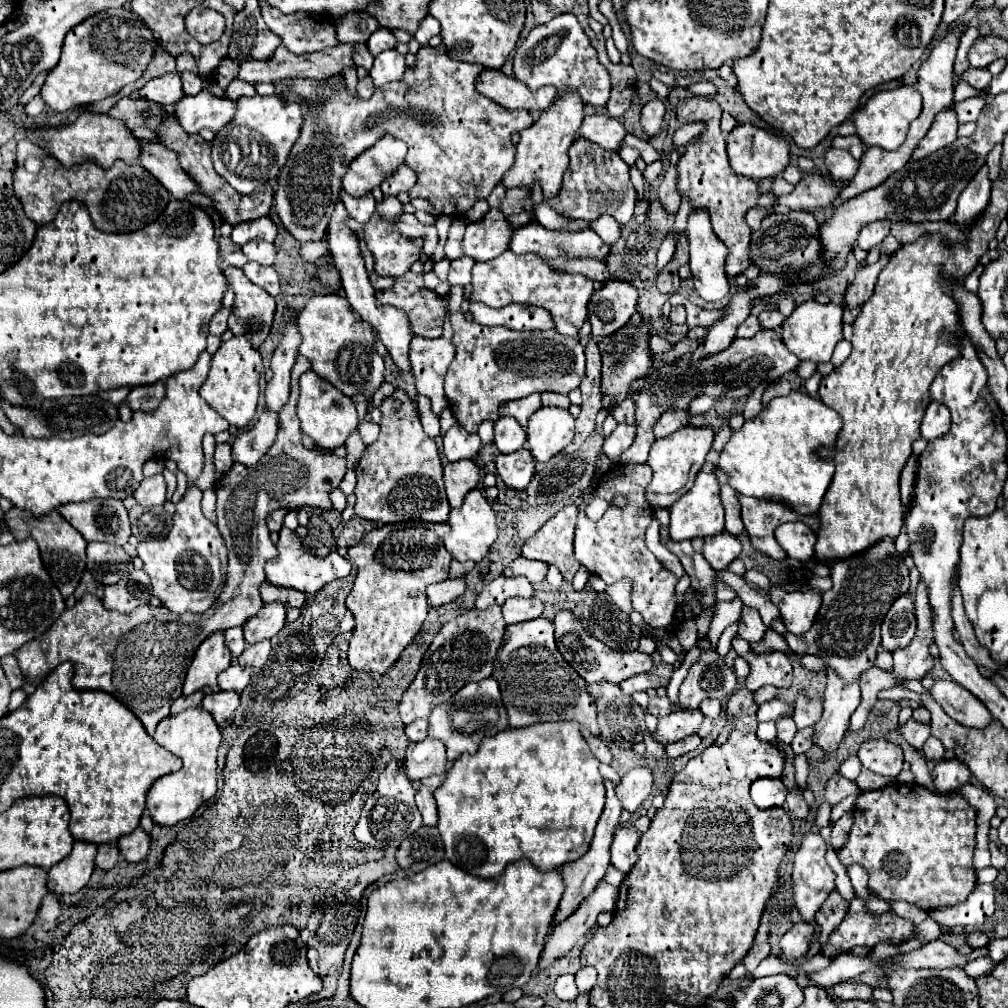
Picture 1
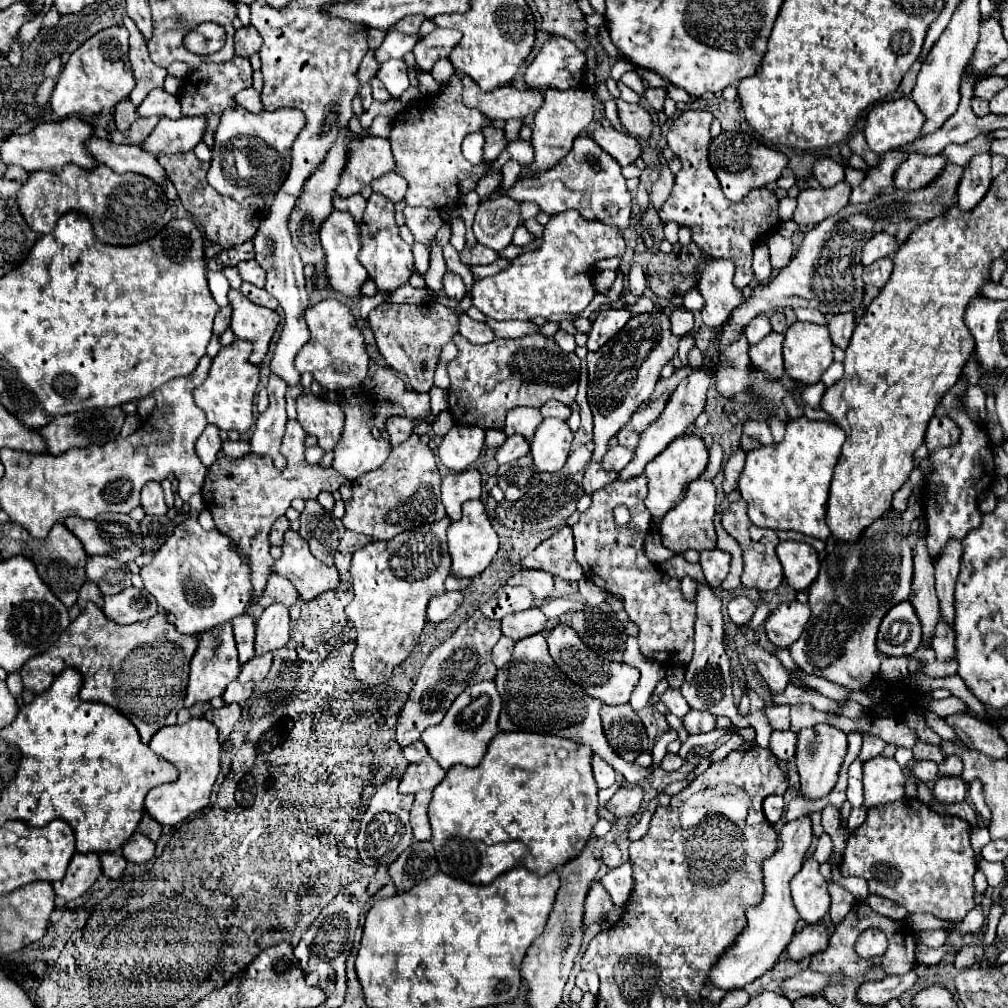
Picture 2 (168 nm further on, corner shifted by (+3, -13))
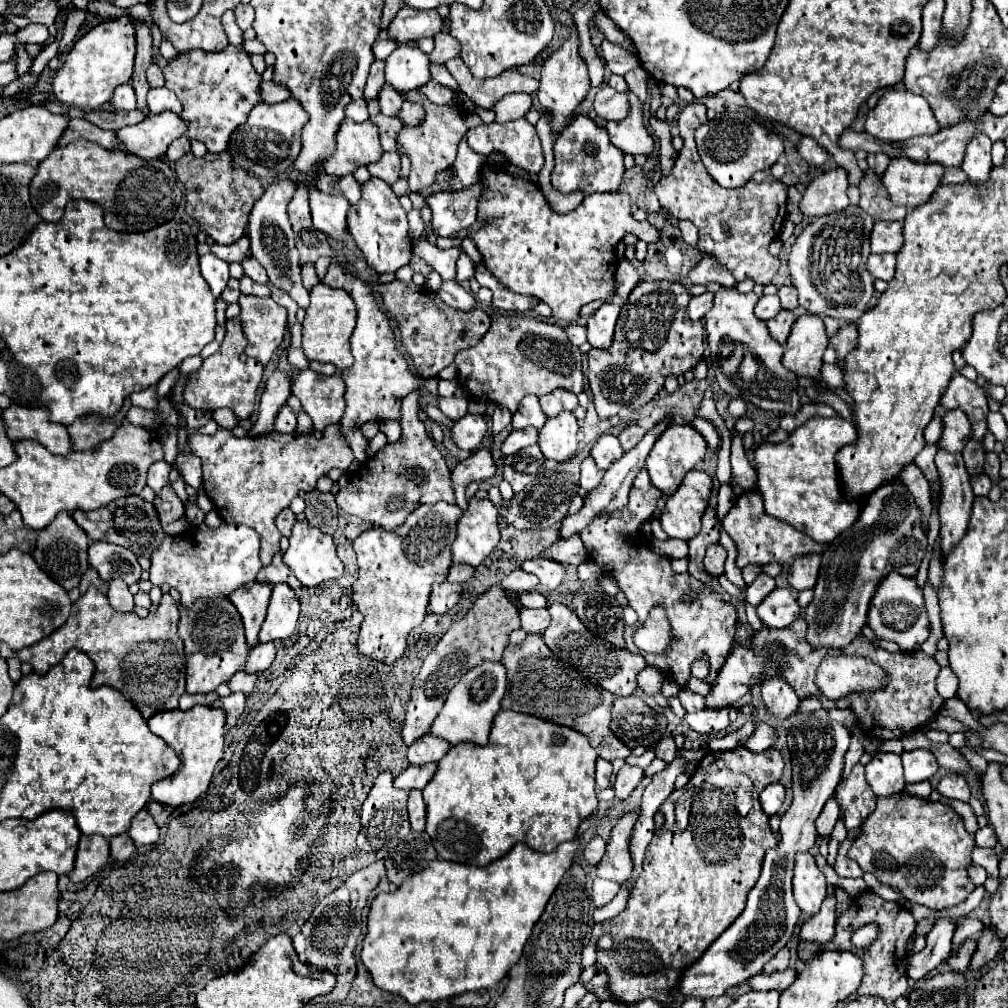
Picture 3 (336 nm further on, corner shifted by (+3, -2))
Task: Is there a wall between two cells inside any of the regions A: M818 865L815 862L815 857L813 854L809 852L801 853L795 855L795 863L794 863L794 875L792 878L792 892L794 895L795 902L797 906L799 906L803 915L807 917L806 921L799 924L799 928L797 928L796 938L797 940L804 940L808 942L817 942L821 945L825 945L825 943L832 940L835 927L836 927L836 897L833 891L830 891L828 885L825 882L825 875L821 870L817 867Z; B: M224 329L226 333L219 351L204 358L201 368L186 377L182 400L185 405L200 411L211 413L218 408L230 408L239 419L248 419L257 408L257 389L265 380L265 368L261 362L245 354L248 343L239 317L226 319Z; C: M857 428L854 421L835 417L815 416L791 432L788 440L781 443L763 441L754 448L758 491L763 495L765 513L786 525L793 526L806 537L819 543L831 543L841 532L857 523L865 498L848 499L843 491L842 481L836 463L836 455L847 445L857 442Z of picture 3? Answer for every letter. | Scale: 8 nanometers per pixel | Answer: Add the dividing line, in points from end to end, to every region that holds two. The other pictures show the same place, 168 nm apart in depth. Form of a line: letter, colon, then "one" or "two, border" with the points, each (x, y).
A: two, border (829, 890), (817, 911), (807, 918)
B: one
C: one

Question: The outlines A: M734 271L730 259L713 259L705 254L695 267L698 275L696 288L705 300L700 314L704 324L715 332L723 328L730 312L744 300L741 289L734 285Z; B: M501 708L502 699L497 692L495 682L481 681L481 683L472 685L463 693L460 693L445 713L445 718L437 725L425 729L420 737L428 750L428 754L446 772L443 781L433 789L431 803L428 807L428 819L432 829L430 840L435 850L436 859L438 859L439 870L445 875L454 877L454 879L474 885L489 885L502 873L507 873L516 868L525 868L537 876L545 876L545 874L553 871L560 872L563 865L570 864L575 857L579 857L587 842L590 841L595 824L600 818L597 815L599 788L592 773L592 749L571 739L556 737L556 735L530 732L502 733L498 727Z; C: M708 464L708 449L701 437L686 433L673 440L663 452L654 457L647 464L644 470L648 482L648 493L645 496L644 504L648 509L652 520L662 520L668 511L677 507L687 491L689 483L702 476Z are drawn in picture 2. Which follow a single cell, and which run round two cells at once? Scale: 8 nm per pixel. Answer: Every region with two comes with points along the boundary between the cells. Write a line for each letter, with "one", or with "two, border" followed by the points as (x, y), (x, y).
A: one
B: two, border (500, 732), (488, 743), (486, 751), (475, 766), (466, 767), (458, 763), (445, 771)
C: one

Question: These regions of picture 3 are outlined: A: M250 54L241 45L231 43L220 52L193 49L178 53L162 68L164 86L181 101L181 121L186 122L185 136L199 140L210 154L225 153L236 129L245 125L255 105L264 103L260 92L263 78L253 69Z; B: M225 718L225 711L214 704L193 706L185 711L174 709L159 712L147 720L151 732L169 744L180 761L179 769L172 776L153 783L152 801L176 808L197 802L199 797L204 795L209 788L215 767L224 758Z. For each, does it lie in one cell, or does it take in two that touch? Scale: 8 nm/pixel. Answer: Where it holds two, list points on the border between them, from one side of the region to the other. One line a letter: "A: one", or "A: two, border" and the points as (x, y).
A: one
B: one

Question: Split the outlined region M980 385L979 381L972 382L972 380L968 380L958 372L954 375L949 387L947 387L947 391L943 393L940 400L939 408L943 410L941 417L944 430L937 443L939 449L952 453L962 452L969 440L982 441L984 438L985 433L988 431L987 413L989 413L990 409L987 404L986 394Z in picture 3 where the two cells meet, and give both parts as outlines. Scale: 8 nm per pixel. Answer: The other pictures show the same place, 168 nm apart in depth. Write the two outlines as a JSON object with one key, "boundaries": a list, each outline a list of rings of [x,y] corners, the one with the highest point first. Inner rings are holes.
{"boundaries":[[[[957,372],[947,391],[943,393],[939,405],[943,411],[958,409],[968,414],[974,431],[974,441],[982,441],[988,431],[987,413],[990,409],[986,394],[980,385],[979,381],[972,382]]],[[[950,410],[941,412],[943,421],[943,435],[938,440],[939,449],[948,452],[962,452],[969,440],[974,437],[972,423],[968,414],[962,410]]]]}

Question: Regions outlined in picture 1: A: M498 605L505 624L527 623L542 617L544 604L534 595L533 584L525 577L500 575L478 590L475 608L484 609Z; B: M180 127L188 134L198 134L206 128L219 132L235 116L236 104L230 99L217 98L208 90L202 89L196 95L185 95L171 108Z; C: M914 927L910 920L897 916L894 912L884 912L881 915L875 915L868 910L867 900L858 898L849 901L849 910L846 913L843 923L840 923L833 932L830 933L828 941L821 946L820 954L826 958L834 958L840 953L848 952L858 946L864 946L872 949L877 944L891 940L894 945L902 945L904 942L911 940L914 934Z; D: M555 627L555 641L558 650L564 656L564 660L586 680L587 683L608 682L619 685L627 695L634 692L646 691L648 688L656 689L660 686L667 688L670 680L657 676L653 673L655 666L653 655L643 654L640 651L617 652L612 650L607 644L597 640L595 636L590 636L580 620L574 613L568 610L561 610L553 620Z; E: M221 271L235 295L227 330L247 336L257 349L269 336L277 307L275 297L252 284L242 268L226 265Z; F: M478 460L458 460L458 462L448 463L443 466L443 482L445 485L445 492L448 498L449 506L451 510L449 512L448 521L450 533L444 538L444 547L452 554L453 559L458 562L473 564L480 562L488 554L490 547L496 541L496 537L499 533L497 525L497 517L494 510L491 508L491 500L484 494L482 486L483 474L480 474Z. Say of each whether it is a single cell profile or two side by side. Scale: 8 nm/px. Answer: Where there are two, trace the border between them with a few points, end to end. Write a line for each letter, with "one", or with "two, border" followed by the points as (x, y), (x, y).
A: two, border (533, 595), (530, 597), (510, 596), (501, 607)
B: one
C: one
D: two, border (652, 671), (632, 675), (624, 679), (619, 685)
E: one
F: two, border (479, 487), (474, 487), (463, 498), (458, 507), (451, 509)

